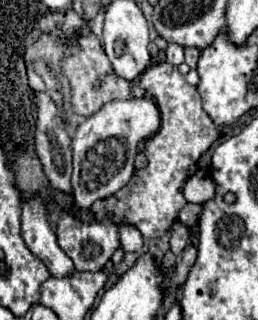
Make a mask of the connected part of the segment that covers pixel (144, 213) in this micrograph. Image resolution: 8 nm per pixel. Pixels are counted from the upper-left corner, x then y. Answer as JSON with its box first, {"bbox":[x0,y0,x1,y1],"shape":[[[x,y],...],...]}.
{"bbox":[90,62,226,238],"shape":[[[164,62],[144,70],[140,86],[154,98],[160,110],[160,128],[144,144],[144,154],[148,164],[144,170],[134,170],[128,186],[120,188],[116,194],[102,198],[90,206],[96,222],[114,222],[118,226],[136,226],[144,238],[158,238],[172,228],[178,220],[178,212],[188,204],[182,188],[188,178],[192,164],[220,138],[226,126],[218,126],[202,110],[200,94],[190,86],[176,66]]]}

